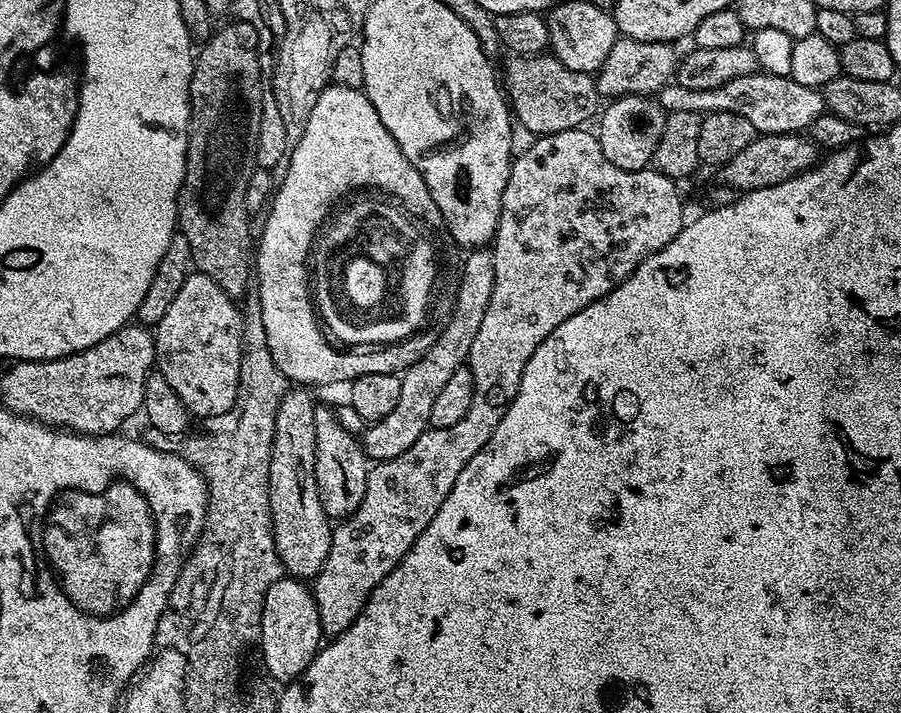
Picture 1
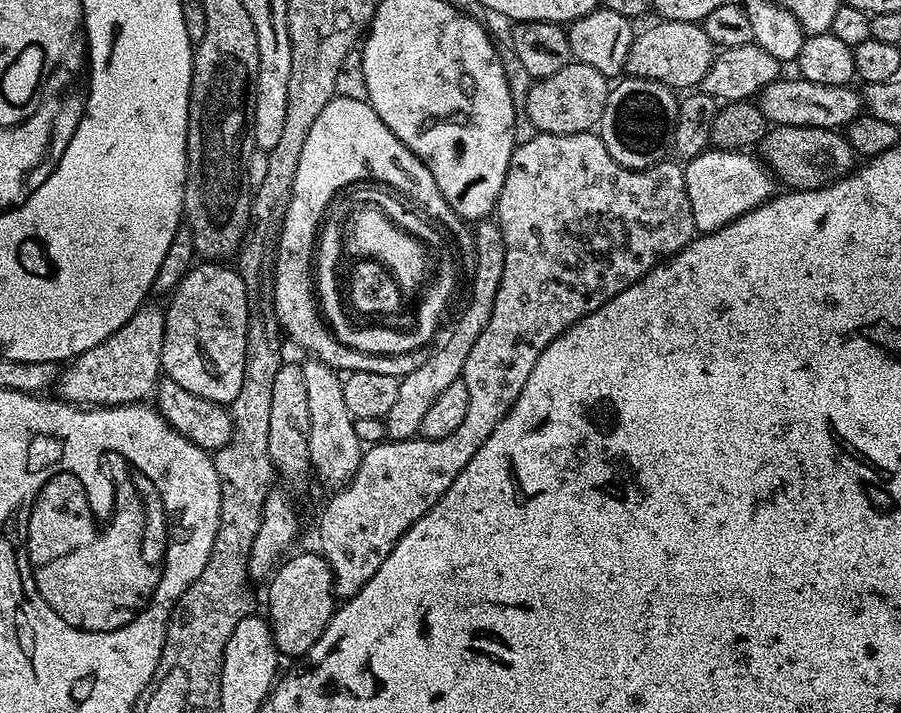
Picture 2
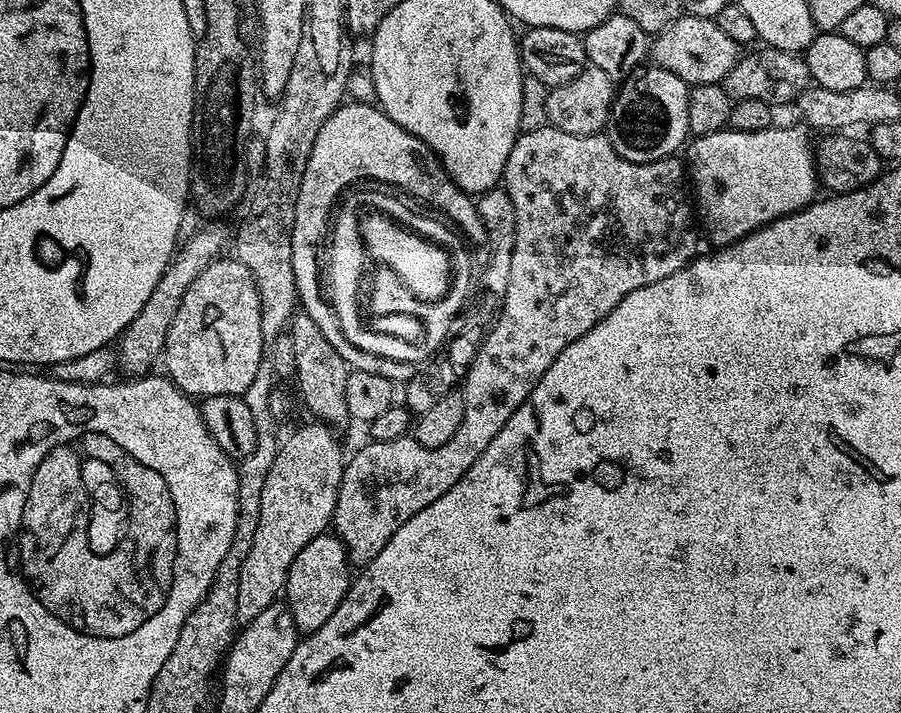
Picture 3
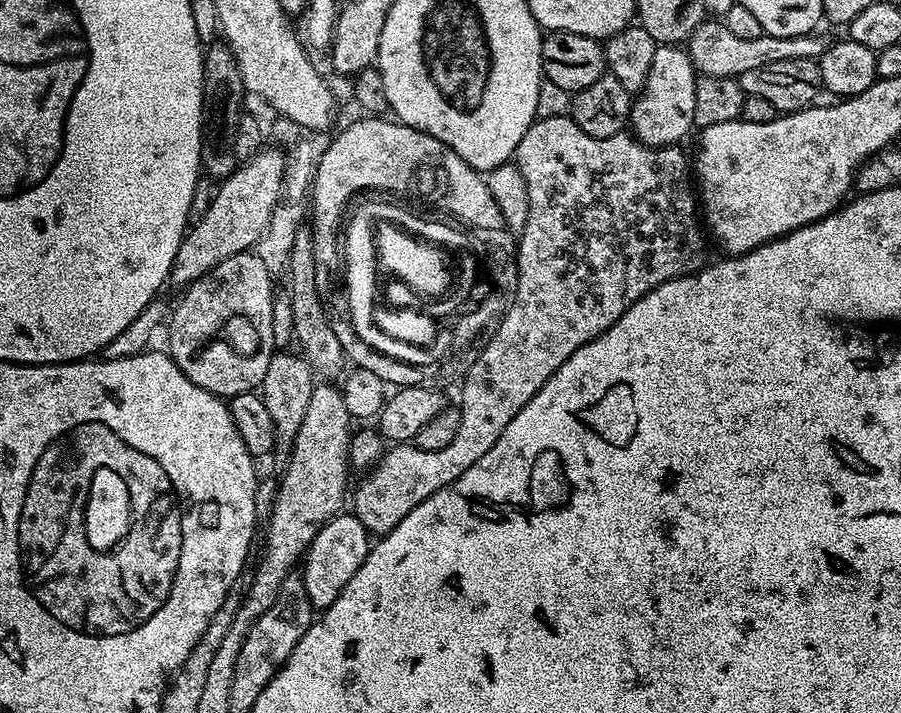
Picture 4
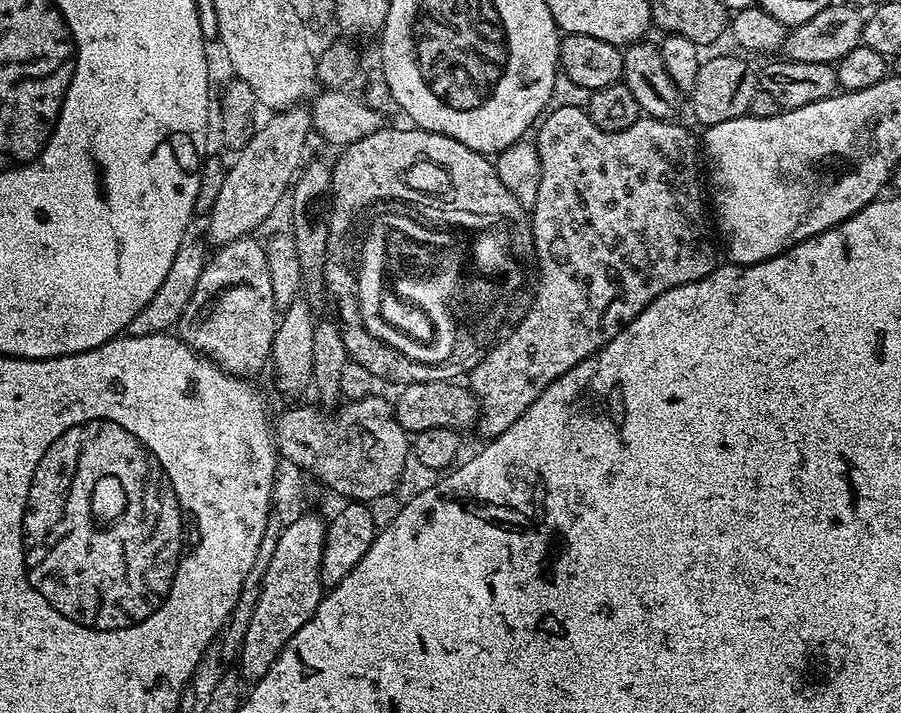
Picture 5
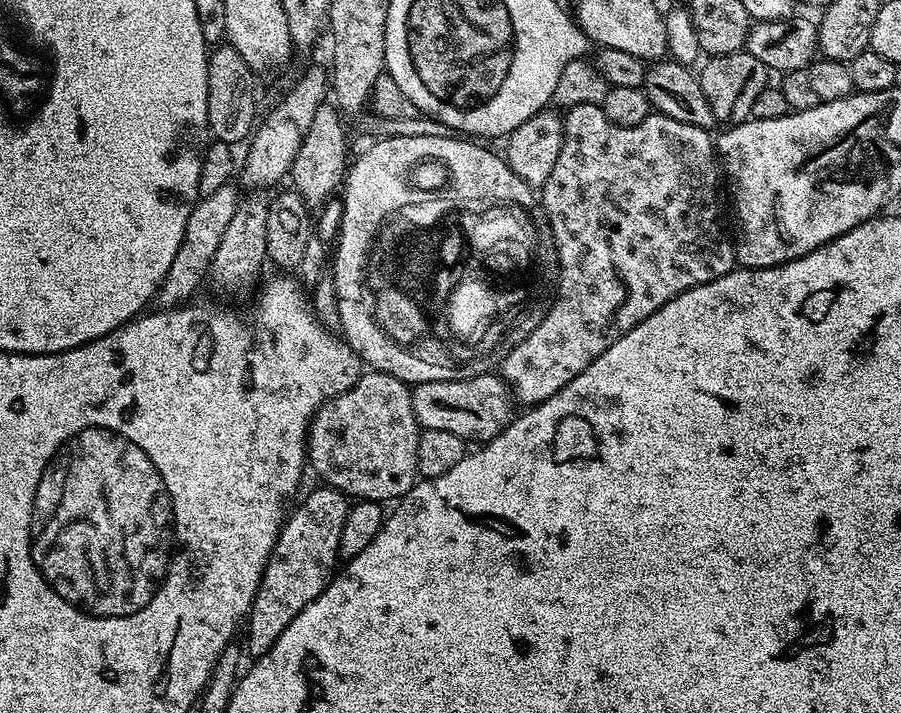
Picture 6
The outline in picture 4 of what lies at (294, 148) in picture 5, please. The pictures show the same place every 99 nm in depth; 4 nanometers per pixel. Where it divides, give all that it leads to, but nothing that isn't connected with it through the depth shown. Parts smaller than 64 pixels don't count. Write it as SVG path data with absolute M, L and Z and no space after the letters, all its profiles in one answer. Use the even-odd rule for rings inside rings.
M261 148L254 158L243 161L221 183L224 184L221 188L215 189L206 214L202 214L202 218L185 231L184 241L178 246L178 254L172 263L171 283L190 285L214 270L214 266L226 262L226 258L234 258L234 254L255 249L258 238L262 238L266 226L270 226L274 206L280 200L284 185L285 153L276 148Z

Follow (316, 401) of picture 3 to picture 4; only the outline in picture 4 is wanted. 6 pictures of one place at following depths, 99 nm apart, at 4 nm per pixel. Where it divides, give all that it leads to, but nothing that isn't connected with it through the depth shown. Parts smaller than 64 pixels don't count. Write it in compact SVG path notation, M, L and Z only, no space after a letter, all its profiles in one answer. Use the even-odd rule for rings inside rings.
M302 226L294 238L294 250L290 250L286 269L286 277L288 276L286 291L294 310L294 340L297 345L300 343L299 351L303 358L310 362L311 367L319 375L320 372L324 375L321 377L332 378L332 375L339 370L340 364L342 365L344 351L342 346L338 346L338 337L335 336L334 330L330 330L330 322L327 314L324 313L318 294L317 275L318 269L312 261L312 229Z

